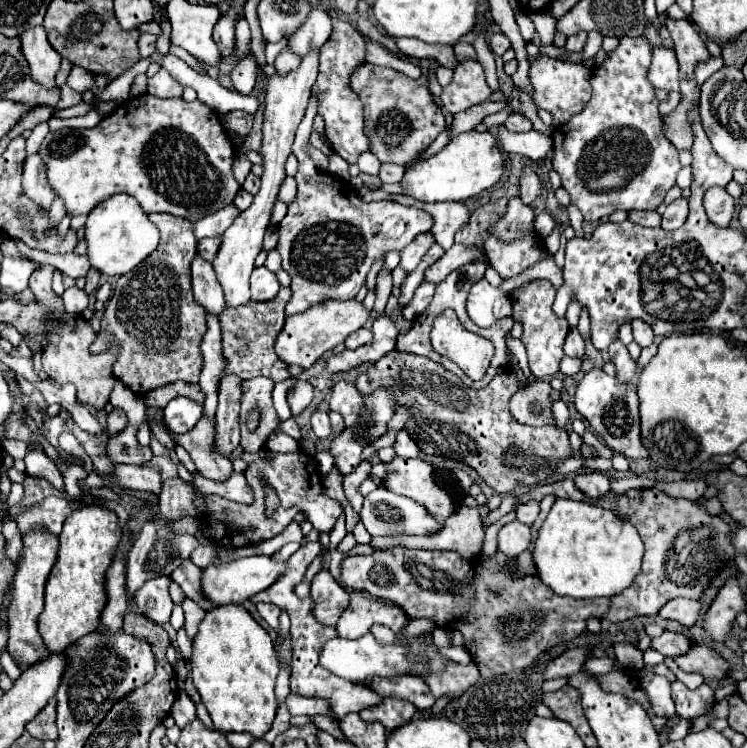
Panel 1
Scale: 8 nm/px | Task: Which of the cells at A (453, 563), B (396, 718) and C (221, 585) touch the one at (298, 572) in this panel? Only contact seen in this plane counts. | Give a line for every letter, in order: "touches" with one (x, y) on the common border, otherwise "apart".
A: apart
B: touches (373, 707)
C: touches (274, 582)

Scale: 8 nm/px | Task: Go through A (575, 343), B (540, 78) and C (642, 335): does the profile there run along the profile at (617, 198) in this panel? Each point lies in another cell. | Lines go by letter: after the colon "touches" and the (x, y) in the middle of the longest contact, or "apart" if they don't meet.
A: apart
B: touches (584, 104)
C: apart

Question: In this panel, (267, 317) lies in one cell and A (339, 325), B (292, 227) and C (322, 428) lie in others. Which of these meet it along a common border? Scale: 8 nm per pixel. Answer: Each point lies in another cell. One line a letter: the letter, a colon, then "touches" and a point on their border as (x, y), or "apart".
A: touches (275, 342)
B: touches (287, 301)
C: apart

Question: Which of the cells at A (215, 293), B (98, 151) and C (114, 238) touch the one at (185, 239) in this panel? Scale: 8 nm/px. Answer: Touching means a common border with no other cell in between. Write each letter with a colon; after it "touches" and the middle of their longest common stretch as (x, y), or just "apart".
A: touches (191, 286)
B: touches (172, 215)
C: touches (152, 250)

